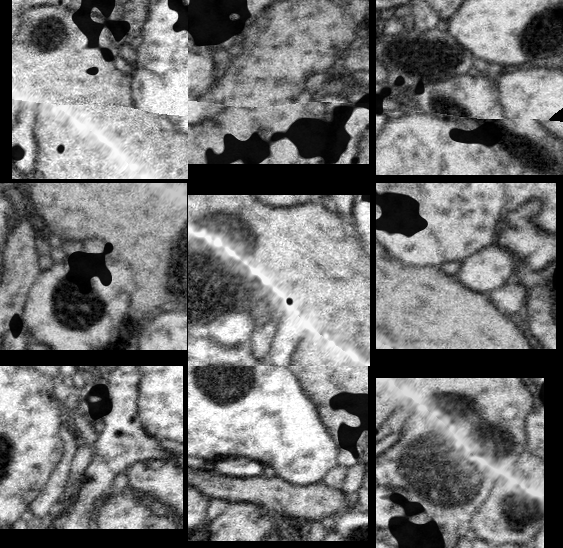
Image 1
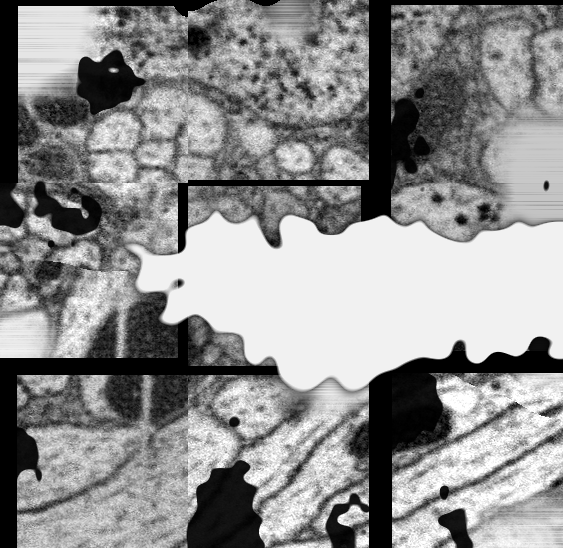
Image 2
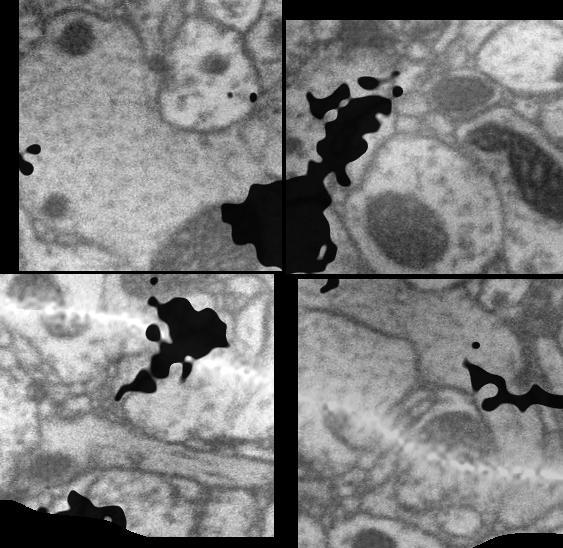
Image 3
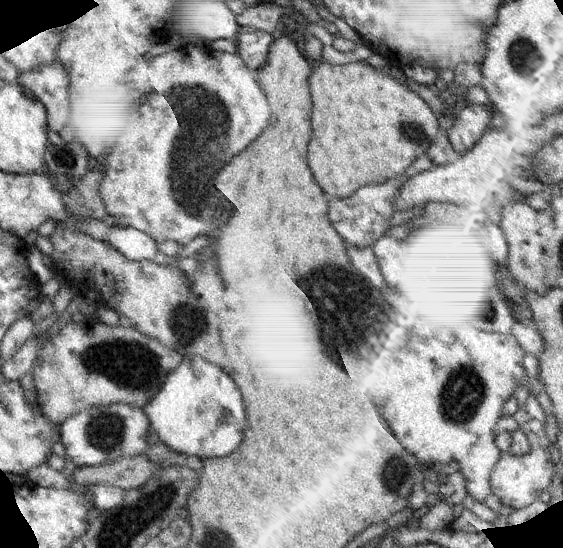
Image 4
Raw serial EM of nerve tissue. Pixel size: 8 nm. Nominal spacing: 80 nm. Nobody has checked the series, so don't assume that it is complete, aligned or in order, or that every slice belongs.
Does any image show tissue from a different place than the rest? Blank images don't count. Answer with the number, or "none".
2

